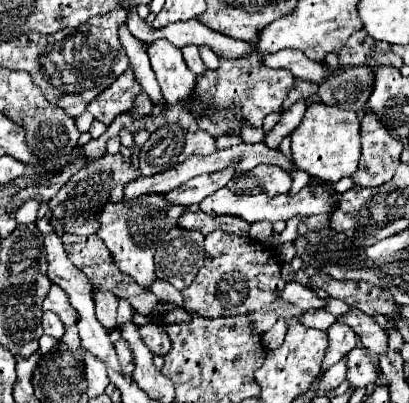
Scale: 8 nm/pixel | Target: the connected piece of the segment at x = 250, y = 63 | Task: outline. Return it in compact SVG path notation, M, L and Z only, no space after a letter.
M253 54L251 58L237 58L237 60L229 60L229 58L221 58L221 66L219 70L209 70L207 74L203 74L203 78L197 78L197 86L195 86L195 102L203 102L213 110L205 110L203 118L195 118L185 106L171 106L165 104L165 108L155 106L151 112L151 118L145 116L137 116L133 118L129 112L117 116L113 120L113 124L107 128L107 132L103 136L99 136L97 140L91 140L89 144L85 144L81 148L79 154L73 154L69 158L69 162L83 162L83 156L89 156L91 160L97 160L99 156L105 154L105 146L107 140L113 136L119 136L119 132L123 128L133 130L133 126L143 126L149 132L155 132L159 126L165 126L167 122L179 122L183 128L187 130L197 130L203 128L207 130L213 138L225 136L225 134L239 134L239 122L243 118L247 118L247 122L251 122L253 126L261 126L263 118L271 112L279 112L281 110L281 102L285 100L287 92L293 86L293 74L287 74L285 70L273 70L263 66L263 62L259 62L259 54Z

